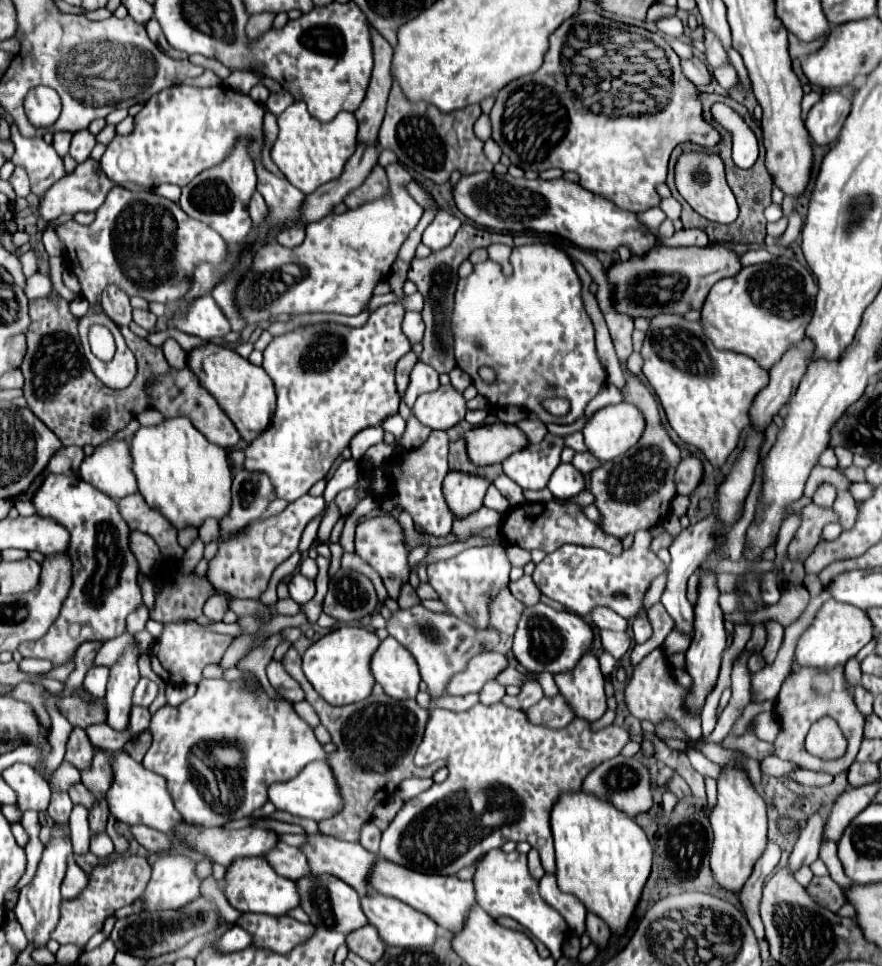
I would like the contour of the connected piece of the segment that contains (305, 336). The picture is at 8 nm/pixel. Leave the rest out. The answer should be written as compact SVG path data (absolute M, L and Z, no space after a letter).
M388 303L378 307L362 327L346 327L338 323L302 327L274 337L264 349L262 367L276 387L276 411L270 427L244 449L244 467L248 471L268 473L278 499L296 501L306 495L318 479L326 477L332 463L342 455L358 431L378 427L384 419L398 413L400 395L394 383L394 367L396 361L412 349L408 337L402 333L404 313L400 303Z

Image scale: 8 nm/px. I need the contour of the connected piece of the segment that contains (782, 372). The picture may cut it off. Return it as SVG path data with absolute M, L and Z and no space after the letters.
M804 337L802 341L794 343L770 369L770 383L758 393L750 411L752 423L760 423L760 429L764 429L772 421L772 417L790 401L792 387L796 391L796 387L800 385L810 365L810 359L814 357L812 345L814 343Z

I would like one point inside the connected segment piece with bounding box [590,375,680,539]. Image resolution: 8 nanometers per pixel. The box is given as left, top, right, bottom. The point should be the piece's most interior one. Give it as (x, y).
(634, 491)

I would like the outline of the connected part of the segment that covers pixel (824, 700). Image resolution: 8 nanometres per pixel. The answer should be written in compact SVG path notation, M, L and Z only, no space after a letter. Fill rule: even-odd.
M792 663L788 677L784 679L780 693L776 697L776 705L774 705L776 717L780 721L780 731L778 737L774 741L774 755L794 763L800 769L810 769L810 771L822 771L822 773L830 773L830 775L838 775L844 773L852 761L856 759L856 753L860 749L862 743L862 729L864 729L864 717L858 711L856 703L854 703L854 695L852 695L852 687L844 677L844 667L834 667L832 671L820 671L814 667L800 667L798 663ZM804 683L812 683L814 687L808 689L808 693L804 695ZM824 715L830 715L836 719L836 723L840 725L842 733L848 739L848 751L842 759L836 761L822 761L818 757L812 757L806 749L804 749L804 737L810 729L810 725L818 719L822 719Z

